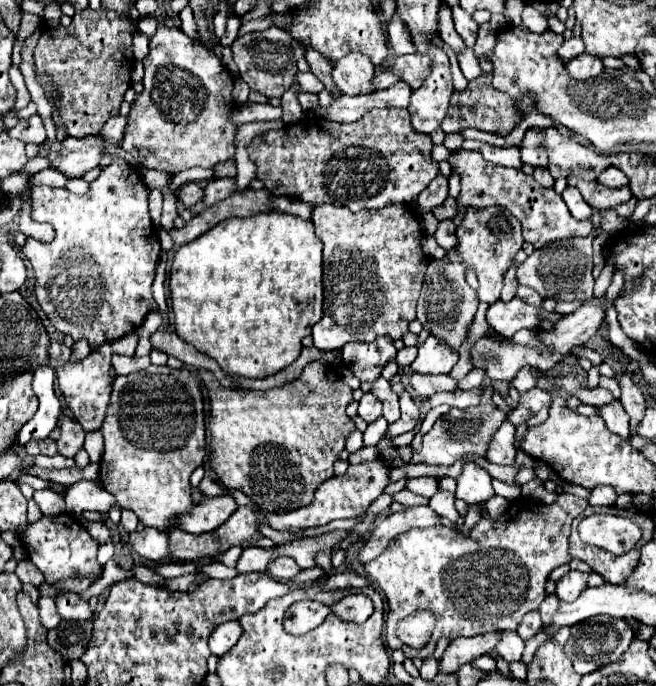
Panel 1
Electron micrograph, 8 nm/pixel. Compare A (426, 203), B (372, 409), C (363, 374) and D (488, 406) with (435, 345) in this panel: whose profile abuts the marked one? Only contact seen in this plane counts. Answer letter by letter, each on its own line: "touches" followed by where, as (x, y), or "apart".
A: apart
B: apart
C: apart
D: apart

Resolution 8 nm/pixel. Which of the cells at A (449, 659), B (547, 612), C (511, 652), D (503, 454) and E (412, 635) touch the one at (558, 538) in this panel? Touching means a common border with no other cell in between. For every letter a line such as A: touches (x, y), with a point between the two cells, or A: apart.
A: touches (473, 636)
B: touches (541, 602)
C: touches (506, 630)
D: apart
E: touches (410, 615)

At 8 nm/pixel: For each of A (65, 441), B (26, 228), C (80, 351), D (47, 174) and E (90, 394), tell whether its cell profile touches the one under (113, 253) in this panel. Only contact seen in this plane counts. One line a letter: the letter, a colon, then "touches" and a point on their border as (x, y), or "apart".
A: apart
B: touches (42, 222)
C: touches (86, 341)
D: touches (44, 185)
E: touches (114, 339)

